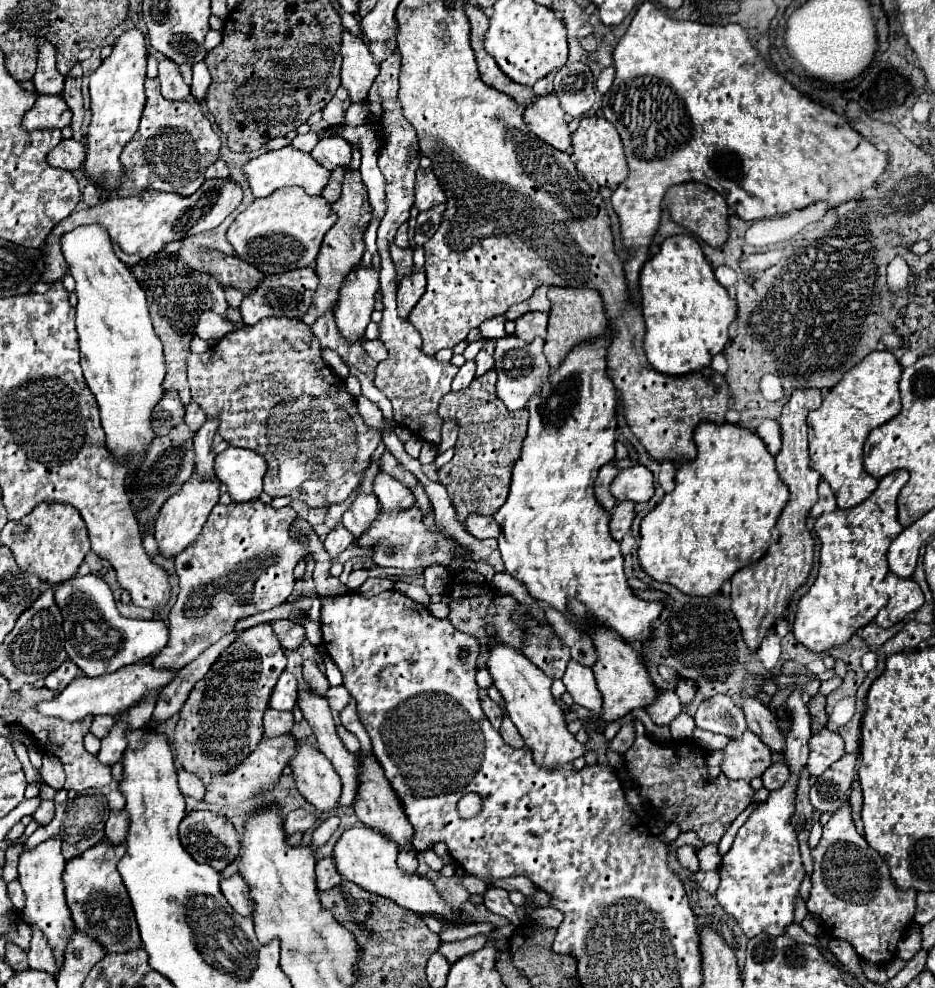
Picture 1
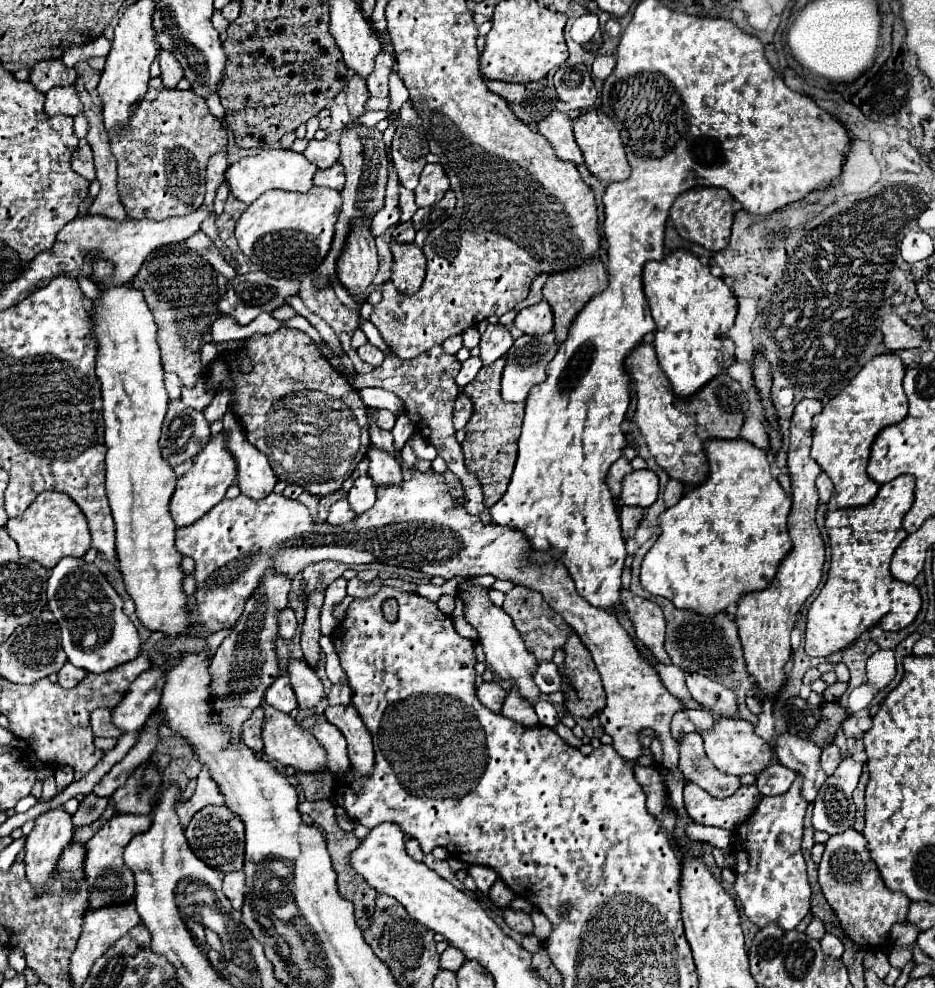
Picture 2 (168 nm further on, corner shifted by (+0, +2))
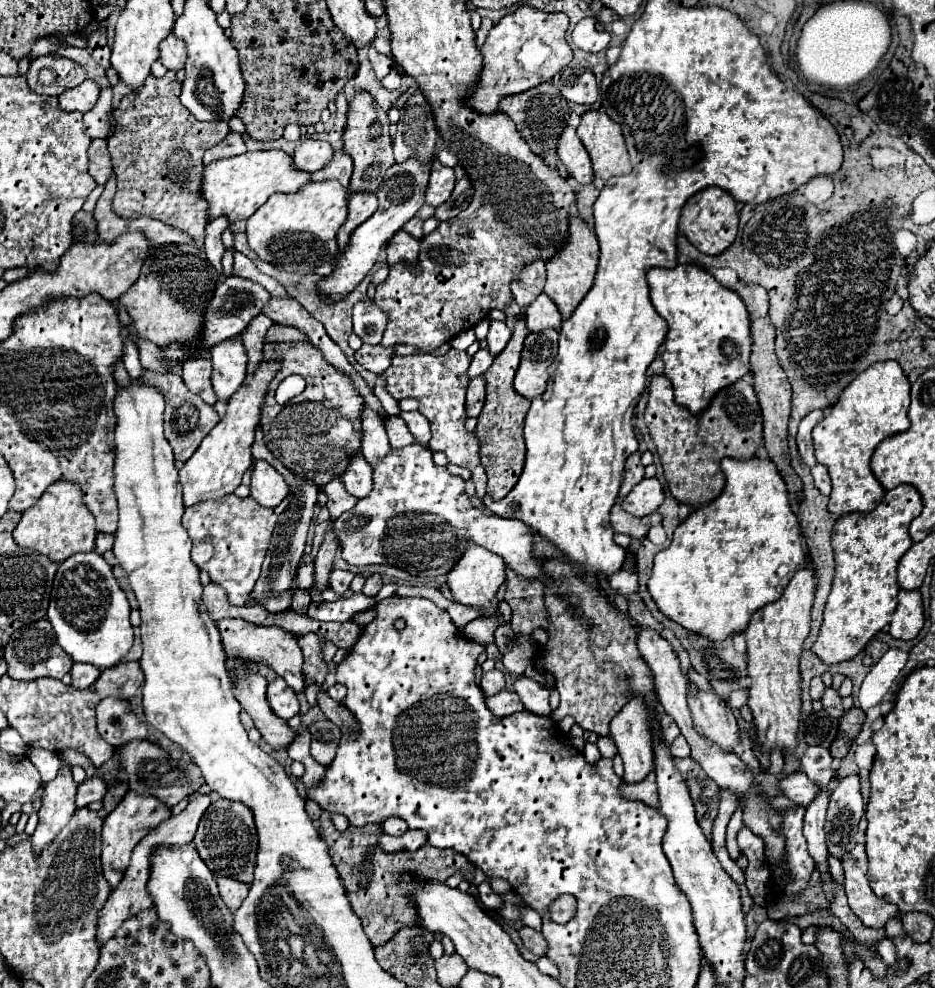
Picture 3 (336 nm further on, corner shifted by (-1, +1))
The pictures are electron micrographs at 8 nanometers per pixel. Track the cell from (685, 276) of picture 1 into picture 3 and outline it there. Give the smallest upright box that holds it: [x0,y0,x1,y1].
[648,265,750,413]

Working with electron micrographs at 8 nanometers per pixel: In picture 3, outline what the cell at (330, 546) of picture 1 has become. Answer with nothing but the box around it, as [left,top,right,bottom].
[324,479,356,519]

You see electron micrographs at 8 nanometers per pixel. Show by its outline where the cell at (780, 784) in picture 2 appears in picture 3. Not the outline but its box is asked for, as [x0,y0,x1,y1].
[778,771,818,805]

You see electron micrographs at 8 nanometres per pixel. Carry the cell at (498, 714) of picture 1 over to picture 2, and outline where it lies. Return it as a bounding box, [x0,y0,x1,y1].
[477,682,507,714]

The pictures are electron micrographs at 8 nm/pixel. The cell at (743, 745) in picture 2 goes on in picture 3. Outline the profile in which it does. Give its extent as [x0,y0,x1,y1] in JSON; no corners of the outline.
[688,691,738,753]

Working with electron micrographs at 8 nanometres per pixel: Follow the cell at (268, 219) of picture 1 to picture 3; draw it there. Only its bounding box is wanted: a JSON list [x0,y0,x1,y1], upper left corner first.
[246,181,348,273]

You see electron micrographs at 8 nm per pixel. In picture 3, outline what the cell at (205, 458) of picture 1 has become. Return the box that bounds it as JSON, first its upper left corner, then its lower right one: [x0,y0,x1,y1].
[212,341,246,401]

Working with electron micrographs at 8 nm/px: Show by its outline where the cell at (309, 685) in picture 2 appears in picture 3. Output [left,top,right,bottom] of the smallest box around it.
[216,619,306,693]

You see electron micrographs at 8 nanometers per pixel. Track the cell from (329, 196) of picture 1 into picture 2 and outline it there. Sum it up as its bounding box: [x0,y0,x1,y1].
[313,162,345,190]

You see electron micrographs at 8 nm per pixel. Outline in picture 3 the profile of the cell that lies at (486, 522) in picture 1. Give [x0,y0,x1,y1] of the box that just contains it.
[380,349,486,501]

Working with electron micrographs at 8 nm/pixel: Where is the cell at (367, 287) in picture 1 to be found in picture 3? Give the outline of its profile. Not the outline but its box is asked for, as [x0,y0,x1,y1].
[338,193,378,251]

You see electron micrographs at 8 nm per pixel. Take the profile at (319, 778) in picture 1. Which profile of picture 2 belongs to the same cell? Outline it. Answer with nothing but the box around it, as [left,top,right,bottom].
[261,700,325,772]

